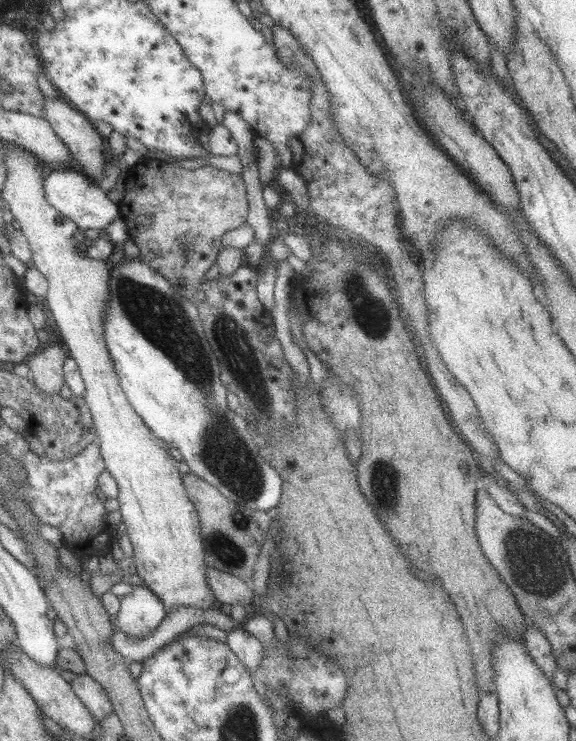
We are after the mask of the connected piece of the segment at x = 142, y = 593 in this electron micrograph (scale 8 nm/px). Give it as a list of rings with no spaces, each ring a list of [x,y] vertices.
[[[142,584],[142,587],[133,588],[132,593],[121,598],[116,626],[128,636],[146,638],[166,617],[167,612],[162,601],[148,586]]]

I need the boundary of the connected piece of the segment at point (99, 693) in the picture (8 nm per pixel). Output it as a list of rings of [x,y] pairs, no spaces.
[[[76,675],[70,683],[74,692],[80,697],[93,718],[100,721],[111,712],[115,712],[114,705],[107,692],[91,676]]]

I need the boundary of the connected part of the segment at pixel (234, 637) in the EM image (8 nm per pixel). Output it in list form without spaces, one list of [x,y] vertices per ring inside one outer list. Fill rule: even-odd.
[[[237,624],[227,631],[227,643],[250,672],[259,668],[263,659],[264,644],[241,625]]]

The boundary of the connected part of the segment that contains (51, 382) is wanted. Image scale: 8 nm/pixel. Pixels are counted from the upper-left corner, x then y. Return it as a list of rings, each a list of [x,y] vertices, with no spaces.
[[[48,346],[39,350],[34,356],[31,356],[26,363],[32,371],[32,379],[35,385],[46,393],[56,394],[64,386],[63,364],[68,358],[68,354],[60,346]]]

